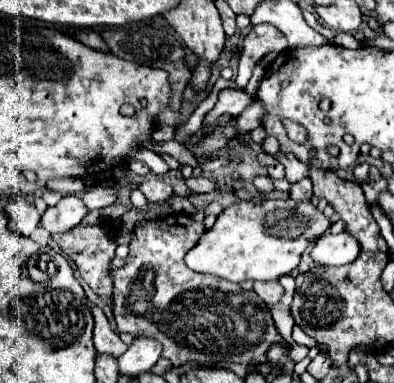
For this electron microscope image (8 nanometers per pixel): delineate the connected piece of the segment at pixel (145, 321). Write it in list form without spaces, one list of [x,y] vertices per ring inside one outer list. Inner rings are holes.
[[[172,213],[164,215],[156,221],[136,223],[130,239],[130,253],[126,257],[126,265],[120,269],[112,269],[112,307],[114,321],[120,333],[132,333],[136,337],[154,337],[164,345],[164,357],[172,361],[174,367],[186,365],[190,361],[200,363],[250,363],[266,361],[266,351],[272,343],[282,343],[280,333],[272,321],[272,315],[264,301],[254,291],[244,291],[240,285],[230,283],[226,279],[218,279],[216,275],[202,275],[186,267],[184,255],[198,243],[204,233],[204,225],[194,221],[190,215]],[[146,299],[158,311],[160,317],[146,317]]]

